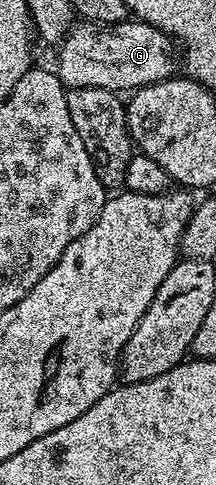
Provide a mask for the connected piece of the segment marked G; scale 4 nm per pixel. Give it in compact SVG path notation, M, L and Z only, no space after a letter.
M127 19L119 25L79 20L66 32L56 52L56 72L67 89L104 87L115 91L133 91L157 81L167 81L180 69L180 53L175 38L163 29L152 27L147 21L137 19Z

